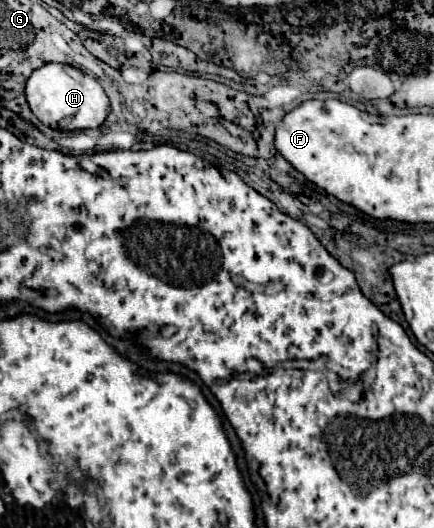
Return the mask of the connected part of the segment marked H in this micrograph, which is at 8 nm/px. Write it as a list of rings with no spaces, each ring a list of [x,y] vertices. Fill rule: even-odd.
[[[45,63],[35,69],[25,87],[27,103],[33,115],[47,127],[59,131],[75,131],[75,129],[97,129],[109,111],[109,99],[101,87],[101,83],[65,63]]]

